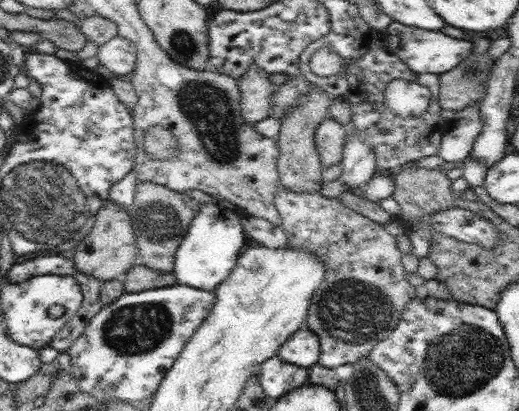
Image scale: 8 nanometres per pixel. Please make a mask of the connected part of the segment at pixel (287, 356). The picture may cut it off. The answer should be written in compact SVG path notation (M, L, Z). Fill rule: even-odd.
M300 328L284 342L277 354L288 363L303 368L312 367L319 361L319 337L310 328Z

